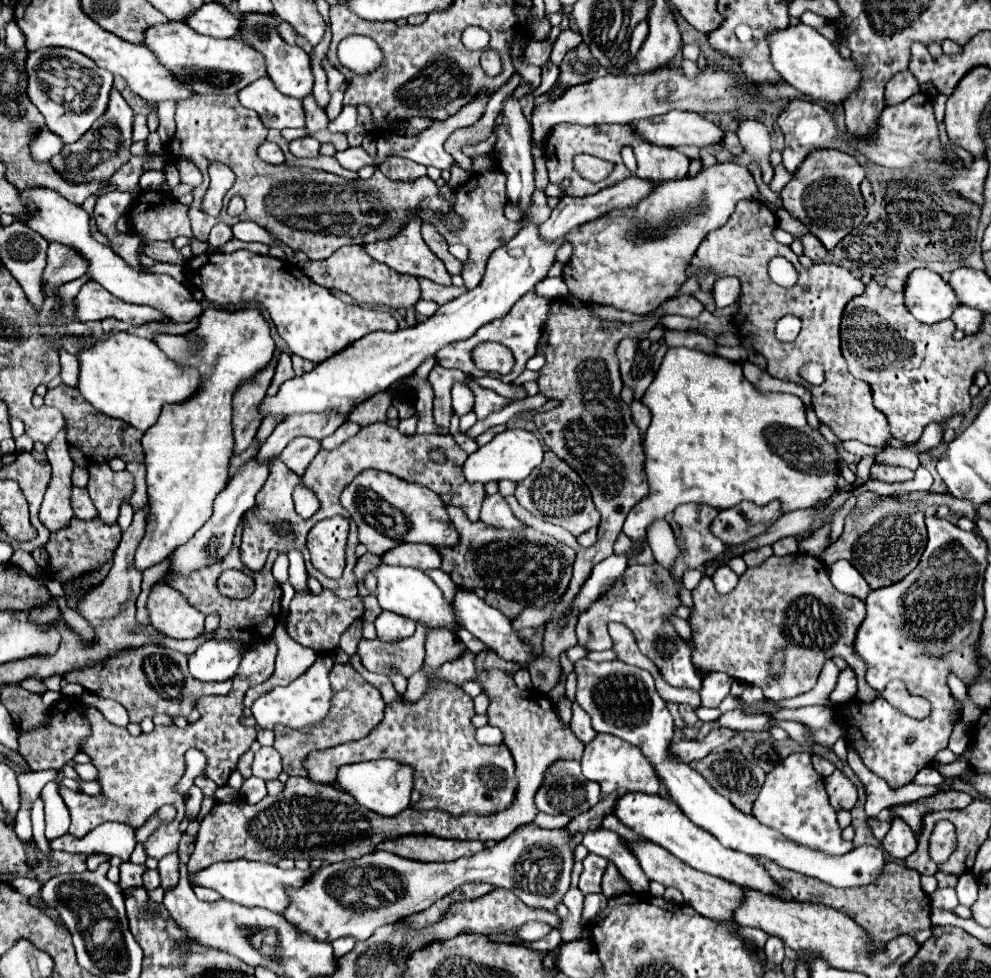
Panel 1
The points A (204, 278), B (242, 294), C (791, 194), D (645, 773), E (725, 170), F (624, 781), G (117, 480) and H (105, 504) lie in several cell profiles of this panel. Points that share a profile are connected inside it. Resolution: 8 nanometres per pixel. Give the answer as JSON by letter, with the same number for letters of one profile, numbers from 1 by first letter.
{"A":1,"B":1,"C":2,"D":3,"E":4,"F":3,"G":5,"H":5}

